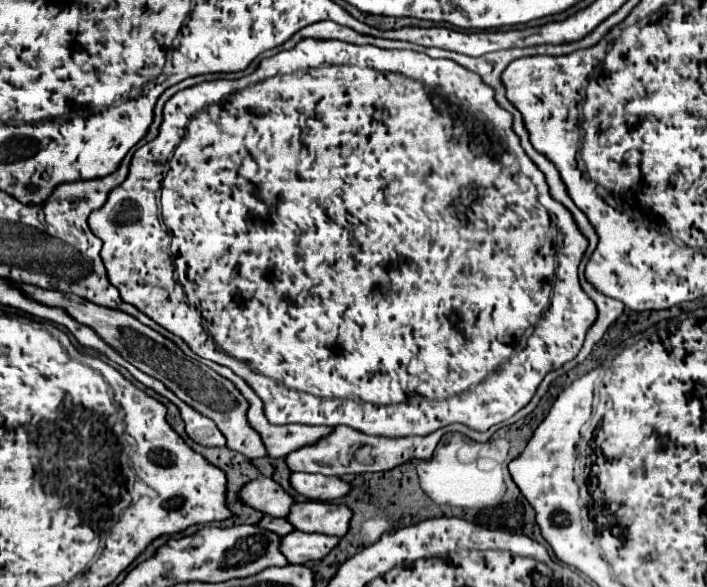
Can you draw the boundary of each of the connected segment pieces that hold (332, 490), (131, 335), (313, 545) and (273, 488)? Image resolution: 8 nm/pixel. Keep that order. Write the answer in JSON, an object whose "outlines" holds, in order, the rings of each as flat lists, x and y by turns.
{"outlines":[[[304,472,290,474,290,484,298,494,306,496,308,500,326,500,326,502,342,498,350,490,350,484,336,476,304,474]],[[18,284,18,288,26,290,26,294,30,294,30,298,38,298,38,302,46,302,46,306,58,306,58,308,66,310,76,322,96,330,98,336,108,346,118,350,118,354,124,360,134,364,144,374,150,374,152,378,158,378,182,402,186,402,190,408,194,408,202,416,214,420,218,430,224,434,226,446,230,450,234,450,234,452,238,452,238,454,242,454,250,460,266,456,266,448,264,448,258,432,254,428,250,428,250,424,246,422,248,404,246,404,244,396,234,388,234,384,230,380,222,378,220,374,216,374,214,370,204,366,200,360,188,358,172,340,164,338,162,334,144,326,142,322,138,322,136,318,132,318,130,314,126,314,122,310,98,306,98,304,86,300,86,298,74,296,74,294,64,294,60,290,44,290,44,288,38,288,34,284]],[[292,530,282,536,282,554,290,564,306,564,310,560,324,558,340,538,324,536,324,534,306,534,300,530]],[[258,478,254,482,248,482,238,492,238,498,246,506,276,518,284,518,290,512,290,506,294,504,294,500,272,478]]]}

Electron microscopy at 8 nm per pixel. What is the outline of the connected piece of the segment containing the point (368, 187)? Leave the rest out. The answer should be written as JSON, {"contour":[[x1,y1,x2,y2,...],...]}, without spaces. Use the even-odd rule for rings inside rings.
{"contour":[[308,38,308,40,300,40,288,52,278,52,276,56,264,58,260,62,260,66,250,76,236,78,236,80,200,82,192,88,186,88,186,90,174,94,164,106,164,120,160,124,158,136,152,142,144,144,142,148,138,148,134,152,128,178,110,192,108,202,100,210,90,214,88,224,90,224,90,230,104,242,100,256,106,264,110,282,122,294,122,300,136,306,140,312,150,316,154,322,158,322,160,326,164,326,172,334,180,336,192,348,192,352,196,356,212,360,212,362,222,364,222,366,228,366,240,378,244,378,246,384,262,400,264,414,266,414,270,424,292,424,292,422,310,424,310,426,316,426,316,424,340,426,340,424,344,424,344,426,350,426,350,428,360,430,364,434,388,436,388,438,428,436,434,430,438,430,442,426,448,426,448,424,454,424,454,422,466,424,468,428,472,428,476,432,486,432,490,426,500,424,500,422,508,420,510,416,514,416,518,410,522,410,532,400,532,396,536,394,540,382,544,380,544,376,548,372,552,372,552,370,556,370,556,368,560,368,566,362,576,358,576,354,580,352,580,348,584,344,584,336,586,336,588,328,596,320,596,306,584,294,584,290,580,288,578,277,578,267,586,251,586,246,588,246,588,240,582,236,572,214,550,196,544,174,538,170,538,166,534,166,534,162,528,158,527,154,524,154,520,140,512,130,512,116,496,104,494,90,490,86,486,86,482,82,482,78,468,72,466,68,462,68,454,60,446,60,446,58,434,60,434,58,430,58,426,54,420,54,420,52,414,52,414,50,384,50,384,48,376,48,376,46,356,46,356,44,348,44,348,42,342,42,342,40],[174,138,180,138,180,142,176,146,174,146],[450,322,452,322,452,328,456,328,458,338,456,336,450,338],[402,402,406,402,406,406,410,406,410,408,384,408,388,404,402,404]]}

